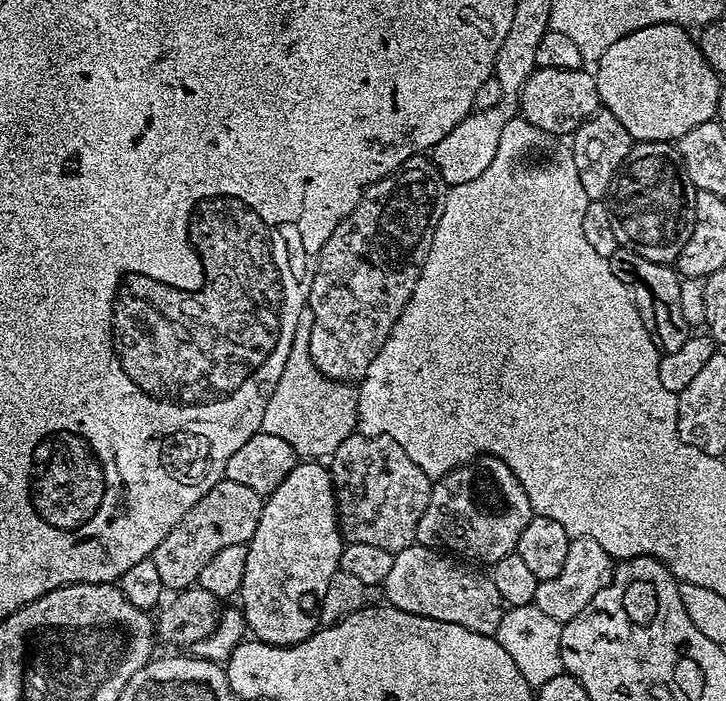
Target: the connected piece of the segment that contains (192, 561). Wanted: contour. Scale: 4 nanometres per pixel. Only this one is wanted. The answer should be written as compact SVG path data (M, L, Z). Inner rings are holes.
M227 478L219 480L215 486L180 519L178 526L174 526L174 530L170 530L170 534L166 534L166 538L162 538L160 545L158 545L151 554L150 558L154 562L154 567L158 570L159 577L162 578L165 589L183 590L193 587L193 585L199 581L206 562L210 562L210 558L214 558L214 554L218 554L218 550L222 550L225 546L248 544L258 528L264 503L265 501L257 492L250 490L250 486L242 486L239 482L234 482Z

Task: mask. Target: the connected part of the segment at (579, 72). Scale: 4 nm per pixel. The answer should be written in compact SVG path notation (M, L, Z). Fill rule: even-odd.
M537 67L526 78L520 92L519 115L524 117L530 126L548 133L553 138L567 137L575 132L584 120L590 119L602 108L595 75L584 72L583 67L576 69L548 69Z

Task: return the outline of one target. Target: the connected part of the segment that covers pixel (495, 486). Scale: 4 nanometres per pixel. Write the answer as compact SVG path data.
M481 454L433 483L430 506L426 506L422 522L418 522L416 543L491 566L498 558L516 551L518 538L522 538L522 530L526 530L533 515L530 498L514 470L494 455Z

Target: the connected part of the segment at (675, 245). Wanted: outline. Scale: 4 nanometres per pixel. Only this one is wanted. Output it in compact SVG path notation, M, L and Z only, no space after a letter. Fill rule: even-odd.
M662 140L633 143L625 160L618 166L606 197L612 215L610 222L614 226L614 238L618 238L621 248L634 250L634 254L642 254L642 258L650 258L650 262L671 265L678 258L682 246L686 246L692 233L692 203L696 194L697 189L693 188L682 166L679 147Z

